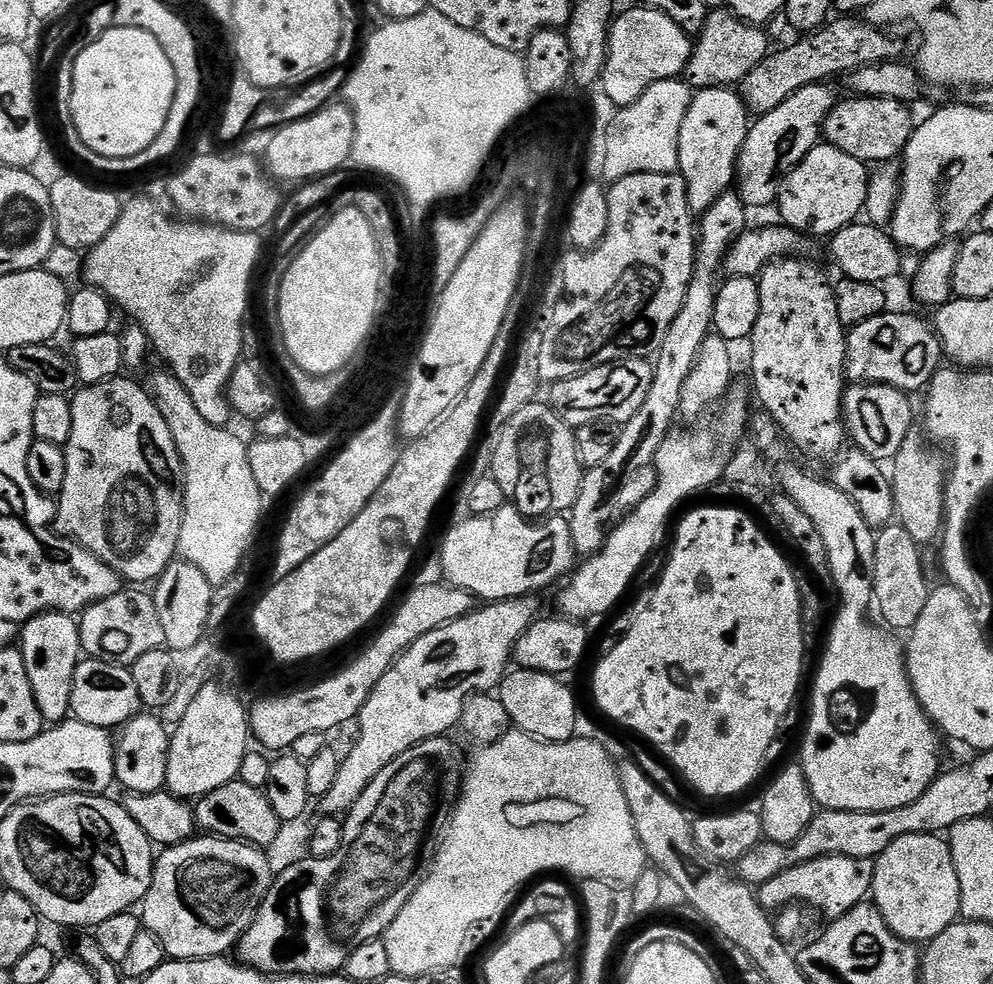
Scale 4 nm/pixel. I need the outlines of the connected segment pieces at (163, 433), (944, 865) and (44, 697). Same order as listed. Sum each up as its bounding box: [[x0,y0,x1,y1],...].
[[54,378,184,586],[870,834,960,942],[18,612,82,721]]

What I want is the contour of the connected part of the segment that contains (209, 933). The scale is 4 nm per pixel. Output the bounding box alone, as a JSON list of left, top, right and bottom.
[142,834,274,960]

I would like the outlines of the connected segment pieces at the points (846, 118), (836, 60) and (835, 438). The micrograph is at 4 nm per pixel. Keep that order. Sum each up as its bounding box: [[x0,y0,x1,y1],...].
[[822,96,913,166],[742,14,904,117],[750,258,846,460]]

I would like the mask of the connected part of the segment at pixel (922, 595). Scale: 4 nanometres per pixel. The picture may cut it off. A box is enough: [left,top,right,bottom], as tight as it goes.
[872,522,930,633]

